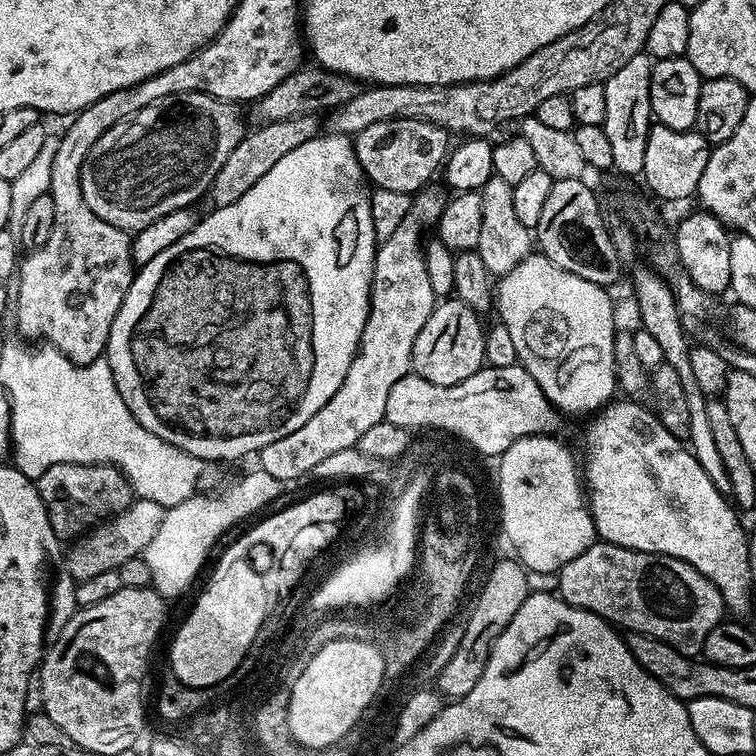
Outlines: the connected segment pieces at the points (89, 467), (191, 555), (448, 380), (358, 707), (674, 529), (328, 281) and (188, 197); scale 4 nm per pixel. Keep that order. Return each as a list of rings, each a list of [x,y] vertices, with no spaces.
[[[59,464],[50,466],[50,470],[43,472],[35,480],[38,494],[42,498],[42,506],[46,506],[46,514],[50,518],[50,526],[54,530],[57,540],[61,542],[71,542],[77,536],[85,533],[97,524],[122,514],[134,499],[134,493],[128,479],[113,466],[113,464]]]
[[[255,470],[246,473],[237,484],[230,485],[217,496],[197,494],[186,498],[186,502],[178,502],[178,506],[167,509],[158,532],[154,538],[150,538],[150,544],[143,554],[146,565],[150,568],[151,587],[168,602],[172,602],[175,596],[182,595],[195,582],[212,547],[223,538],[224,532],[230,531],[232,524],[242,523],[255,512],[263,513],[267,504],[272,504],[279,498],[280,490],[282,483],[278,478]]]
[[[444,298],[437,303],[426,326],[418,330],[412,351],[412,372],[437,383],[438,386],[454,386],[463,382],[486,364],[486,324],[482,316],[466,302],[457,298]]]
[[[341,642],[324,648],[294,685],[289,700],[289,732],[301,749],[330,746],[365,719],[364,711],[377,699],[386,671],[383,657],[364,644]]]
[[[627,398],[617,399],[599,409],[595,417],[597,420],[588,428],[588,465],[583,465],[582,476],[596,522],[596,535],[610,544],[639,552],[661,552],[664,556],[673,556],[694,566],[720,591],[725,609],[733,617],[744,618],[752,608],[754,576],[748,553],[749,533],[744,533],[736,517],[737,509],[730,503],[729,497],[719,492],[710,478],[706,478],[706,470],[698,466],[681,437],[672,436],[670,430],[662,426],[655,411],[644,407],[648,406]]]
[[[318,134],[312,140],[302,142],[302,146],[298,146],[298,150],[290,150],[290,154],[286,154],[286,158],[281,158],[275,166],[270,166],[270,170],[266,170],[266,174],[262,174],[262,178],[258,178],[258,182],[254,182],[254,186],[250,186],[250,190],[246,190],[246,194],[242,194],[242,198],[238,198],[238,202],[230,202],[230,206],[222,206],[221,208],[213,207],[212,213],[205,220],[204,217],[197,219],[194,230],[190,230],[190,234],[186,234],[186,238],[178,238],[178,242],[174,242],[174,246],[166,246],[166,250],[162,250],[162,254],[157,254],[155,258],[150,258],[150,262],[139,265],[138,271],[132,277],[130,290],[114,318],[114,326],[110,326],[106,355],[110,362],[110,370],[114,374],[114,386],[118,386],[118,394],[122,394],[122,402],[126,402],[126,406],[134,414],[136,421],[142,426],[146,426],[146,430],[158,434],[158,438],[178,446],[184,452],[194,454],[199,460],[205,462],[236,460],[239,456],[250,455],[251,452],[259,454],[270,443],[277,442],[278,439],[284,438],[288,434],[294,434],[300,426],[304,426],[310,418],[313,418],[318,410],[326,406],[328,399],[334,397],[338,386],[342,386],[342,382],[346,378],[346,370],[350,370],[350,362],[360,348],[362,330],[366,326],[366,318],[368,317],[368,304],[372,300],[372,271],[378,247],[374,228],[375,219],[371,214],[372,197],[369,185],[366,183],[364,170],[360,165],[360,159],[356,156],[355,143],[347,136],[324,135]]]
[[[183,92],[158,98],[133,116],[118,121],[94,142],[82,162],[80,186],[86,206],[90,206],[102,222],[110,222],[110,226],[129,234],[141,232],[154,218],[162,218],[162,214],[170,214],[170,210],[193,207],[195,200],[211,189],[218,170],[222,170],[226,158],[230,158],[230,150],[244,137],[246,125],[236,108],[239,107],[235,103],[204,92]]]

